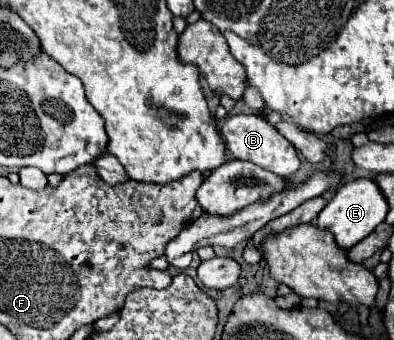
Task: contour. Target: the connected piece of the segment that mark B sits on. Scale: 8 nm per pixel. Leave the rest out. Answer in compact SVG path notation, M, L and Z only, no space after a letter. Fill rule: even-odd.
M231 115L231 117L227 117L221 133L227 141L227 149L231 151L231 155L235 159L251 161L251 163L255 163L271 173L277 173L281 177L289 177L291 173L295 173L299 169L297 149L273 125L269 125L259 115Z

